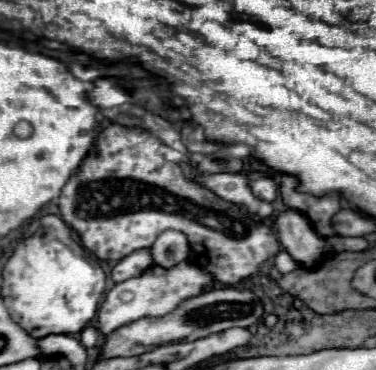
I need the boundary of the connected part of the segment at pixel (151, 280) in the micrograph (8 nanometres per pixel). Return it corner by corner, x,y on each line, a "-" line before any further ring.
187,260
179,262
179,264
171,266
171,268
163,268
159,264
155,268
151,266
141,276
135,276
135,278
129,278
125,282
119,282
119,284
115,284
107,292
103,304
101,304
99,312
97,312
99,334
109,336
117,328
127,326
127,324
131,324
135,320
141,320
141,318
161,318
161,316
167,316
179,304
183,304
185,300
203,294
205,286
215,286
215,278
207,270
195,266
195,264
187,262

